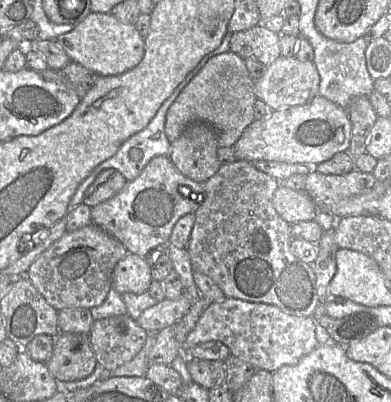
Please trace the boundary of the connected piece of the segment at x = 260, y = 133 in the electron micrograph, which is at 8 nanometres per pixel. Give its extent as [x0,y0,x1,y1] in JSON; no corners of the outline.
[233,95,351,165]

